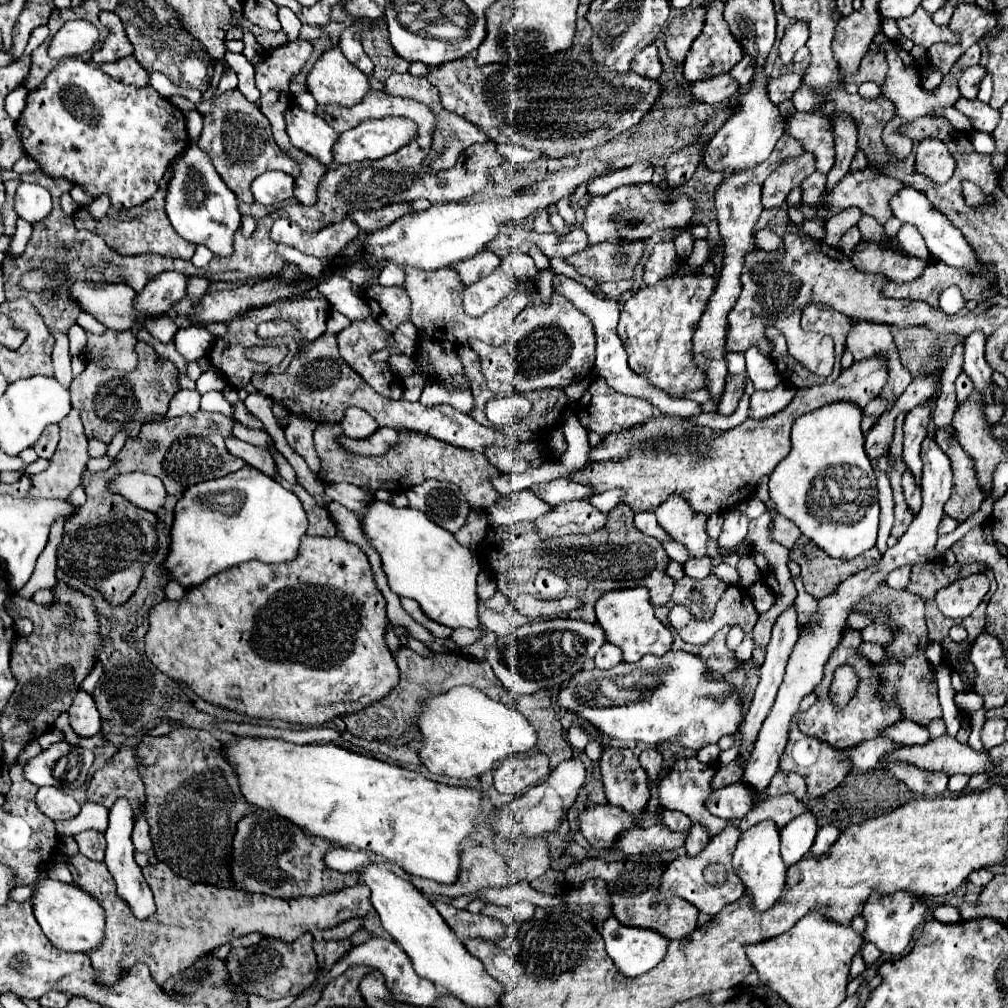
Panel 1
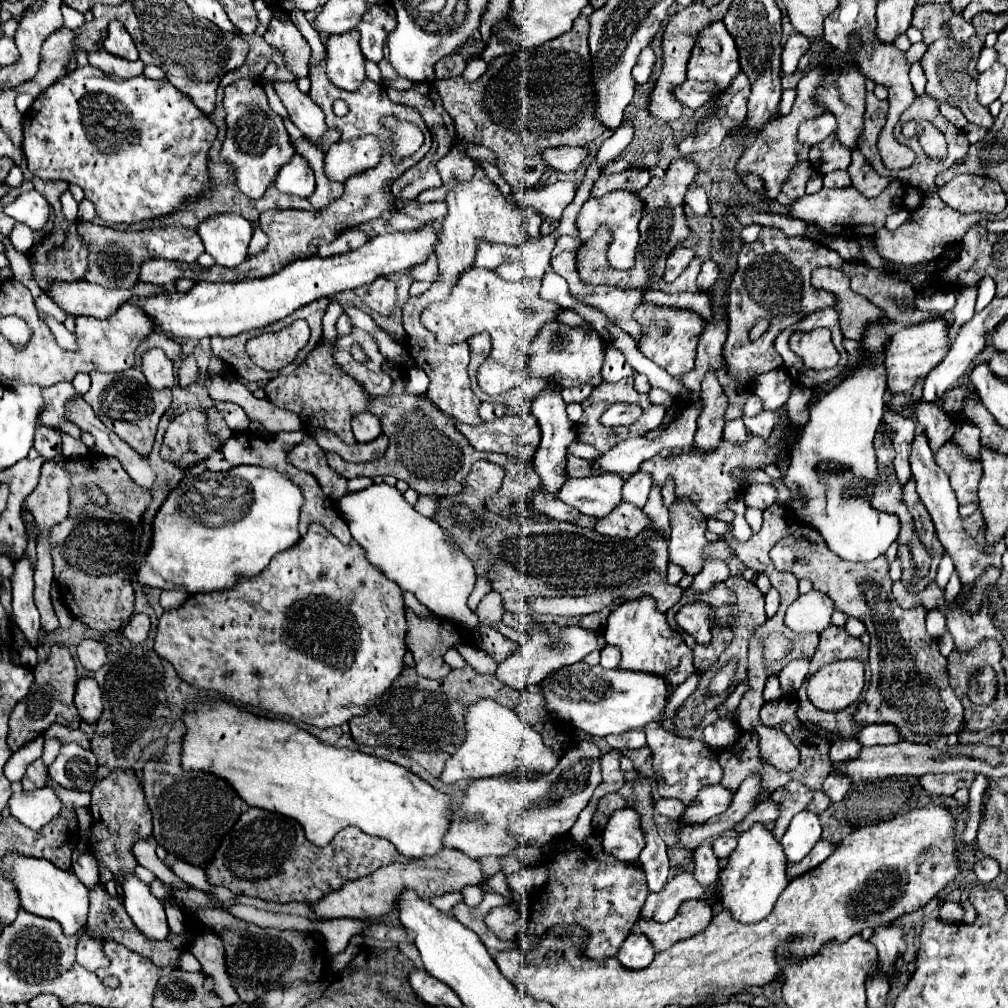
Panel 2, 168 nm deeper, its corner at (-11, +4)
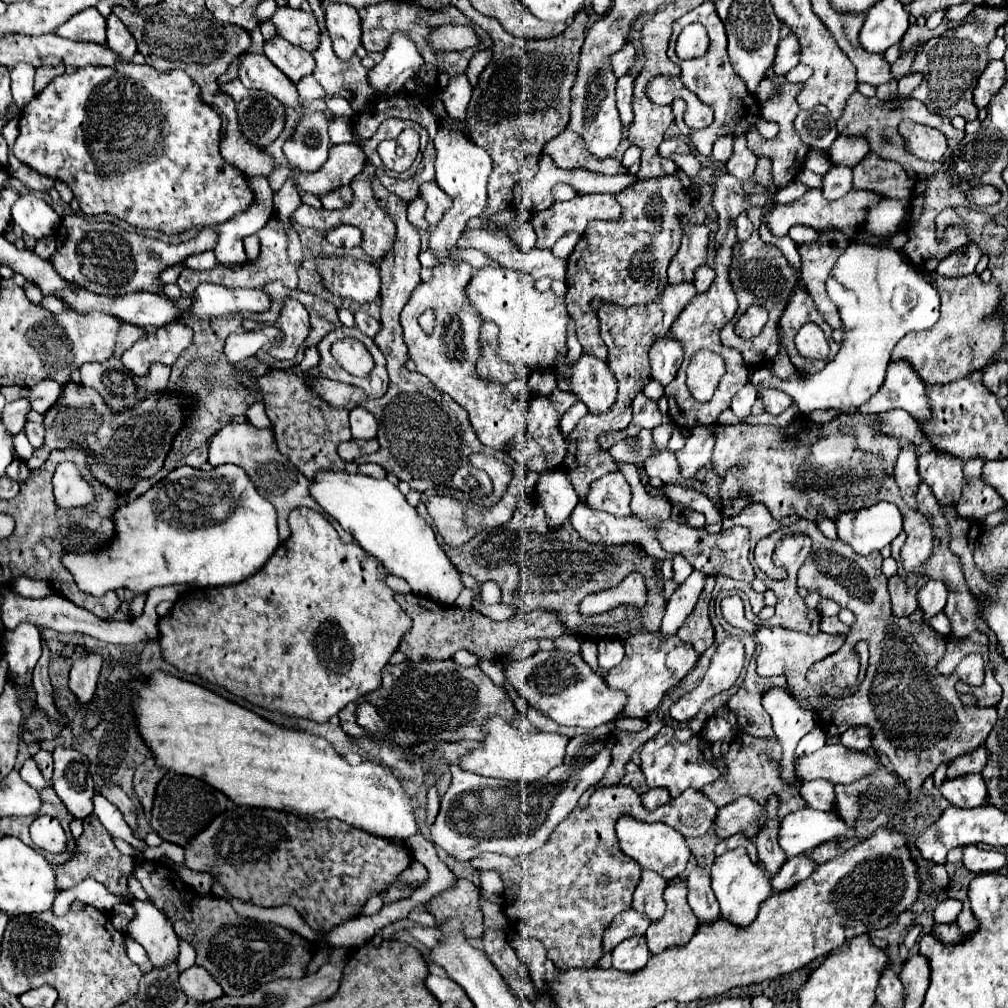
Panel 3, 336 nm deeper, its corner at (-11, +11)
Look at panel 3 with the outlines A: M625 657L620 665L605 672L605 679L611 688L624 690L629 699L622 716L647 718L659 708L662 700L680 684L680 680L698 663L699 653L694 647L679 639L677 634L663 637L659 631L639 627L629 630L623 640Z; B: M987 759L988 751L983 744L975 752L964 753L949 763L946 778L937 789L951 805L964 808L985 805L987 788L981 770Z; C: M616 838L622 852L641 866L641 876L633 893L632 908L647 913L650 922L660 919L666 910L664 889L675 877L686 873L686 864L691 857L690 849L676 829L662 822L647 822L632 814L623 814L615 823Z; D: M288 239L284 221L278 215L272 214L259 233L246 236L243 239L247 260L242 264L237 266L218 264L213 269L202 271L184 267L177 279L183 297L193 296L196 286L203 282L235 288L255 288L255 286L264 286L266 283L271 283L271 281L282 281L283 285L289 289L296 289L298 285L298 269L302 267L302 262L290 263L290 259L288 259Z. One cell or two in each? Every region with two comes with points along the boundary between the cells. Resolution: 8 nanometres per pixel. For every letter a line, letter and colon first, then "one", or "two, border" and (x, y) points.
A: one
B: two, border (980, 774), (978, 772), (969, 772), (946, 778)
C: two, border (641, 867), (652, 868), (665, 880), (669, 881)
D: two, border (257, 234), (260, 242), (260, 252), (254, 259), (247, 260)

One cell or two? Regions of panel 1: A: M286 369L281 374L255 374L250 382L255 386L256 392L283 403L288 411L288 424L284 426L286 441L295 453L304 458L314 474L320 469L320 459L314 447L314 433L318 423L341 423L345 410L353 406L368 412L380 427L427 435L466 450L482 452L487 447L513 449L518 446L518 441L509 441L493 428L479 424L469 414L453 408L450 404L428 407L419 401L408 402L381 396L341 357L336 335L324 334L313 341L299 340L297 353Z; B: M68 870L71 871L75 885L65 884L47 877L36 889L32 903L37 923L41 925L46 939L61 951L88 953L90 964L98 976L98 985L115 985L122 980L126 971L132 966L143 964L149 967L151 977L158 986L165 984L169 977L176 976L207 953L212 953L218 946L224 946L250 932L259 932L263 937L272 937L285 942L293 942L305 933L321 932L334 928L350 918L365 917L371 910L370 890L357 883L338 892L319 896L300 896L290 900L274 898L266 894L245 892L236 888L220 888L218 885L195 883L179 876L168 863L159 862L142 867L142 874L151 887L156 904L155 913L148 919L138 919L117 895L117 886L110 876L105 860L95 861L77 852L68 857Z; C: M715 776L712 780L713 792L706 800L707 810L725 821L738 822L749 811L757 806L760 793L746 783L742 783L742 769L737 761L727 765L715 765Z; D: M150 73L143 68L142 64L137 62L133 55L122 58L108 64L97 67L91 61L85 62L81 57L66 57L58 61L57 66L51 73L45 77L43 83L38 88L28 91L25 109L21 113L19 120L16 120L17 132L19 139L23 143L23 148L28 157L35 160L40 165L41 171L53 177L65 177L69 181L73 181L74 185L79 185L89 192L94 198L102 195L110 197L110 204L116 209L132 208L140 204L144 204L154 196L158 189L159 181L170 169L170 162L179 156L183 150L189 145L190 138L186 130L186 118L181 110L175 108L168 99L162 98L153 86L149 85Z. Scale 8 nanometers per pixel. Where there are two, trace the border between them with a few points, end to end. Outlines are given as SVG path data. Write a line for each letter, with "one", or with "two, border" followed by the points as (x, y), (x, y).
A: two, border (288, 413), (306, 414), (318, 422)
B: two, border (75, 885), (92, 895), (100, 903), (105, 913), (104, 937), (100, 944), (88, 953)
C: two, border (741, 780), (738, 779), (714, 789)
D: two, border (99, 68), (118, 81), (137, 86), (148, 85)

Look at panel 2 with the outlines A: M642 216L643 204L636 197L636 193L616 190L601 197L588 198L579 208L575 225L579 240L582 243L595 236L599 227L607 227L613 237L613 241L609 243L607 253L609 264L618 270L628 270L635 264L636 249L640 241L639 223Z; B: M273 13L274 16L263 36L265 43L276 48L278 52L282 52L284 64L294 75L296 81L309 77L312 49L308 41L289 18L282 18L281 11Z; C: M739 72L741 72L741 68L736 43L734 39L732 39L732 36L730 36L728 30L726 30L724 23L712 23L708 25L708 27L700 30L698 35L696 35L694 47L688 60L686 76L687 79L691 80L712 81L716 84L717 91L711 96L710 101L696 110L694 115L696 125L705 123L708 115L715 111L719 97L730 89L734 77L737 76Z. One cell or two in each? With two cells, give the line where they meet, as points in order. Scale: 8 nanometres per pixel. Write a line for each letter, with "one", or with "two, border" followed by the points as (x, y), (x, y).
A: one
B: one
C: one

